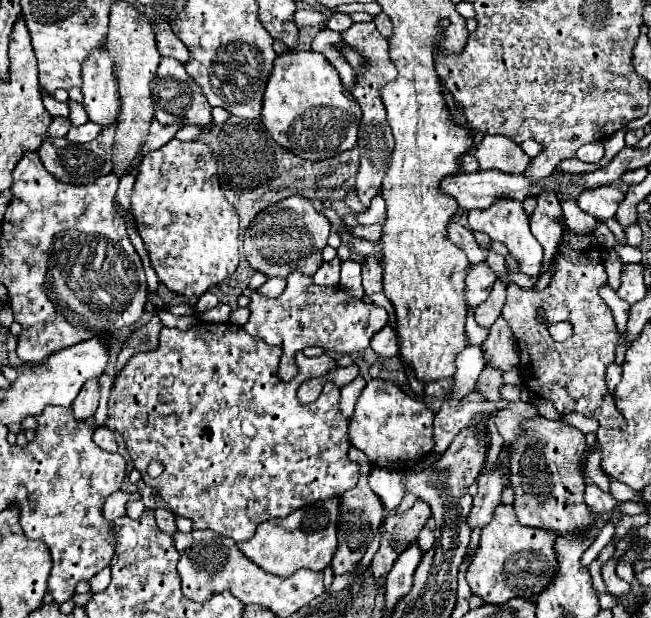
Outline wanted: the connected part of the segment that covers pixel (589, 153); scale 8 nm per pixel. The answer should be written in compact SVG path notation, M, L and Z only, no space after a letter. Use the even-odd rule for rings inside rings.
M594 142L594 144L588 144L588 146L582 146L576 156L584 162L600 162L602 156L604 156L604 144L602 142Z

